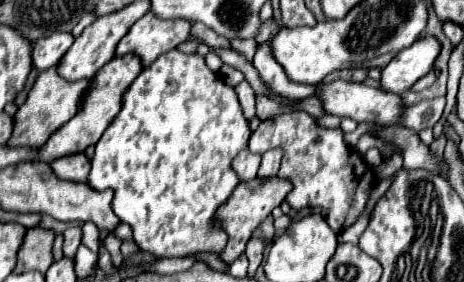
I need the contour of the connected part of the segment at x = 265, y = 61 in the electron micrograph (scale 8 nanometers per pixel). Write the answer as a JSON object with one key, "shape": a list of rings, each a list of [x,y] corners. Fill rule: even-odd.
{"shape":[[[271,39],[265,43],[257,45],[255,57],[253,57],[253,65],[257,67],[259,75],[263,77],[263,81],[275,91],[281,93],[283,97],[291,97],[291,99],[305,99],[305,97],[313,97],[315,95],[315,85],[305,85],[305,83],[295,83],[287,77],[285,69],[277,63],[277,59],[271,53]]]}

